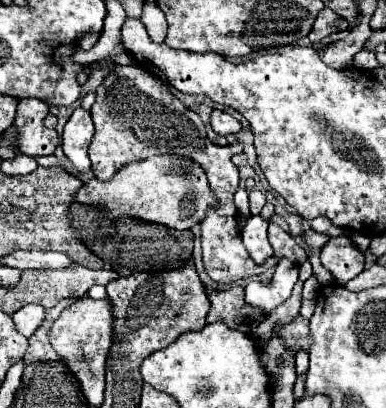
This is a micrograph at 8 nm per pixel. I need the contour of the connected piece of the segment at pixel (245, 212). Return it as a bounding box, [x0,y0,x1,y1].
[234,188,252,218]

